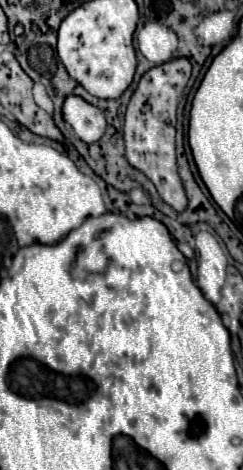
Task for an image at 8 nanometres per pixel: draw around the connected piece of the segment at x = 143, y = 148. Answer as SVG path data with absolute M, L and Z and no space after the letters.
M178 57L152 67L148 73L144 73L136 91L132 93L124 121L124 143L128 163L138 171L142 171L156 185L160 197L176 211L184 211L188 205L186 191L178 175L174 151L176 107L188 79L190 79L190 61L186 57Z

